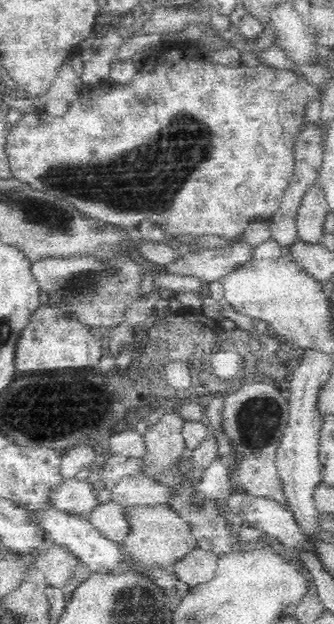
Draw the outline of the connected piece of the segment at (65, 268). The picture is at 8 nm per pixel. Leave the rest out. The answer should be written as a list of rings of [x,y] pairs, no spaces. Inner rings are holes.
[[[88,257],[76,258],[44,258],[31,263],[31,271],[39,284],[40,290],[49,295],[50,305],[63,305],[72,312],[80,322],[90,327],[113,327],[126,319],[125,312],[134,301],[139,299],[141,282],[145,276],[153,276],[146,265],[139,265],[130,258],[114,258],[111,261],[100,262]]]

